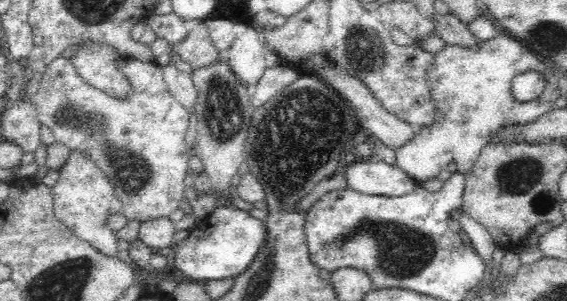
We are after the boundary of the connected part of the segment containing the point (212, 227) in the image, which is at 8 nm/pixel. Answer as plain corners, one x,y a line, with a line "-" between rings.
231,205
217,206
213,214
208,215
189,231
187,238
175,247
171,259
171,269
185,278
205,282
235,278
239,276
255,258
266,242
267,231
264,219
261,221
249,215
245,210

